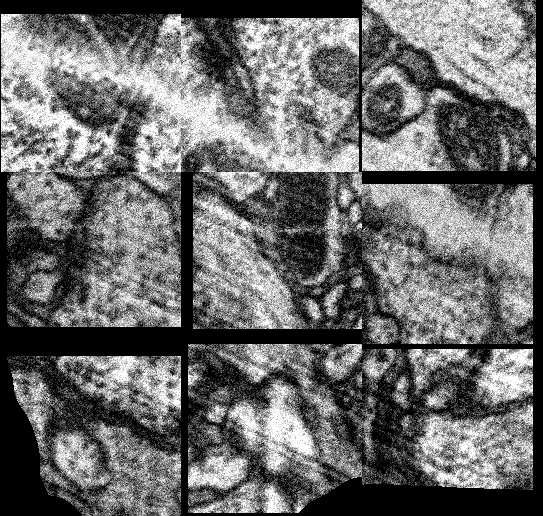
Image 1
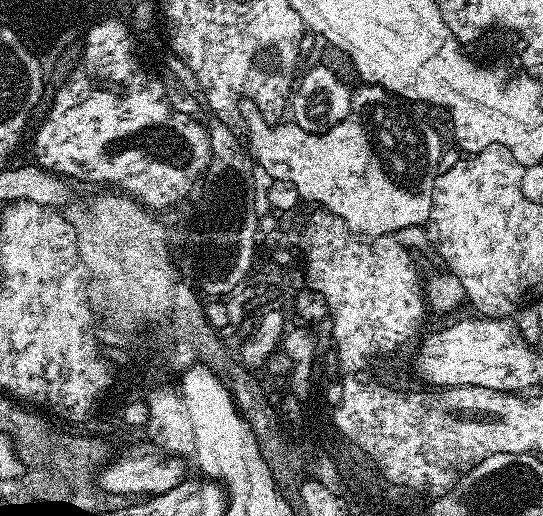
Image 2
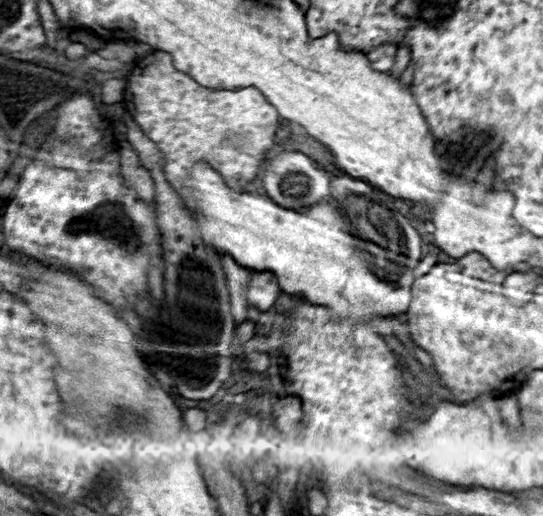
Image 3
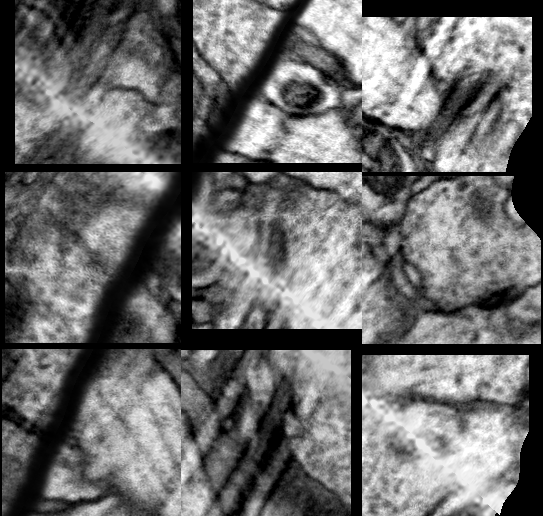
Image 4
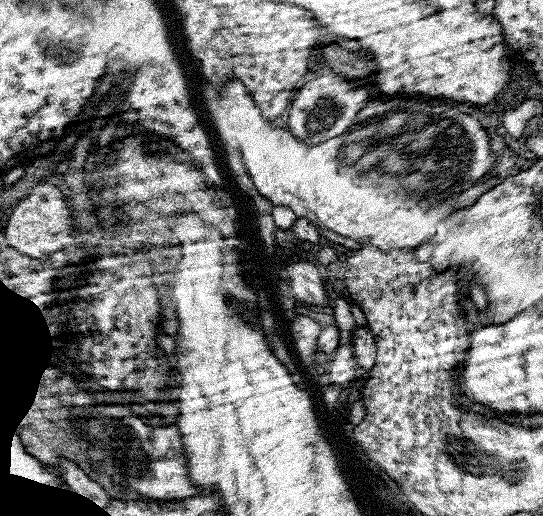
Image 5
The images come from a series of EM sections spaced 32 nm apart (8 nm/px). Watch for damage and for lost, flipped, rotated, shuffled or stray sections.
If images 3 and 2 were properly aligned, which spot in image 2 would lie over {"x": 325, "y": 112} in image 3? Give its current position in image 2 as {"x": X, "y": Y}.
{"x": 344, "y": 12}

